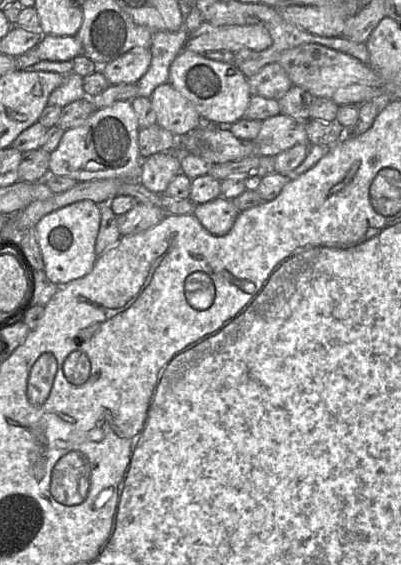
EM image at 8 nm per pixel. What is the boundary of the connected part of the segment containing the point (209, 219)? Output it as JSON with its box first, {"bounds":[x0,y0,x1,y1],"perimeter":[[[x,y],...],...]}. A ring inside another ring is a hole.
{"bounds":[193,196,240,236],"perimeter":[[[219,196],[212,201],[197,204],[193,215],[209,232],[223,236],[232,228],[240,212],[232,200]]]}

